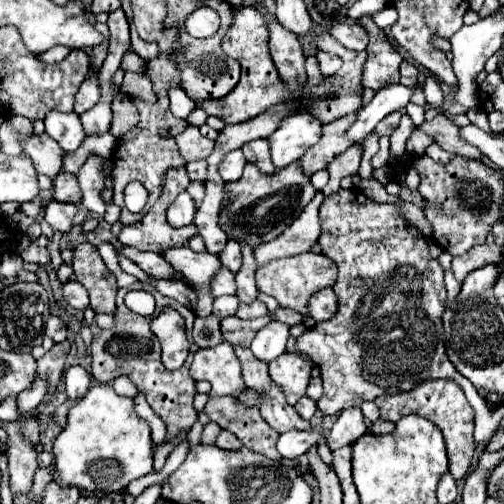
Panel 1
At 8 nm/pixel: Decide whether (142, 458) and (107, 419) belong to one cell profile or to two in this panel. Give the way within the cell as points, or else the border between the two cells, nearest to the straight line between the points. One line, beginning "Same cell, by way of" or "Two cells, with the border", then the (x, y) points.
Same cell, by way of (134, 434)

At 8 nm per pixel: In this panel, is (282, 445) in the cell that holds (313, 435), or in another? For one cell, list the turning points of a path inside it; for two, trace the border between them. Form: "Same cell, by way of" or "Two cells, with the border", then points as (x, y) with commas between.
Same cell, by way of (293, 441)

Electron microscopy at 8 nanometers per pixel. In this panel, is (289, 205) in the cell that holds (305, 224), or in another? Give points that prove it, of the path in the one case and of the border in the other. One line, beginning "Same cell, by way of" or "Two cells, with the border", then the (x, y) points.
Two cells, with the border (268, 242), (273, 241), (280, 233), (283, 233), (286, 227), (289, 227), (299, 217), (302, 209), (305, 209), (305, 206), (314, 198), (317, 190)

